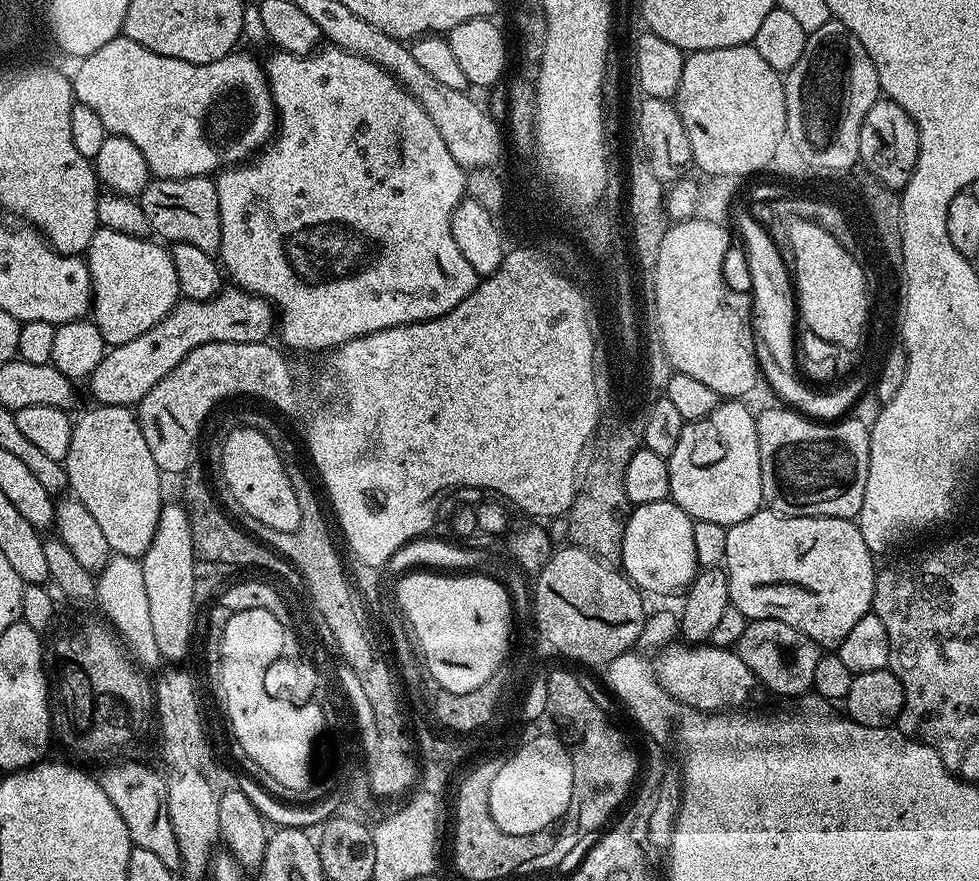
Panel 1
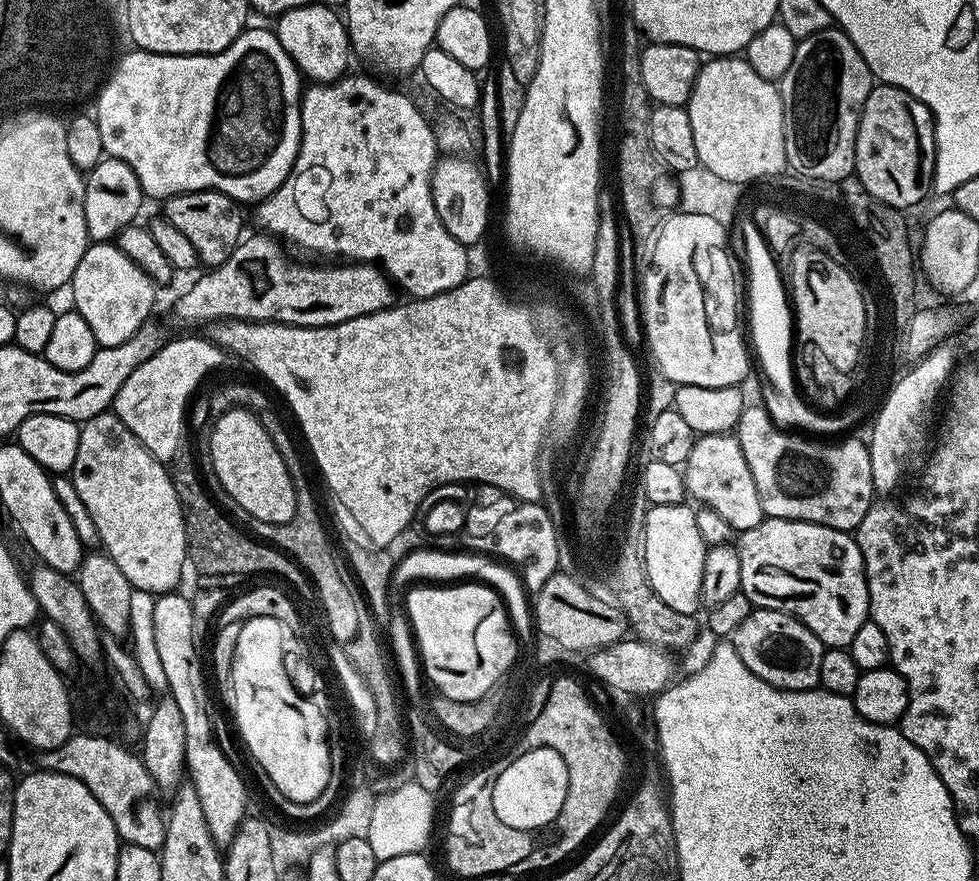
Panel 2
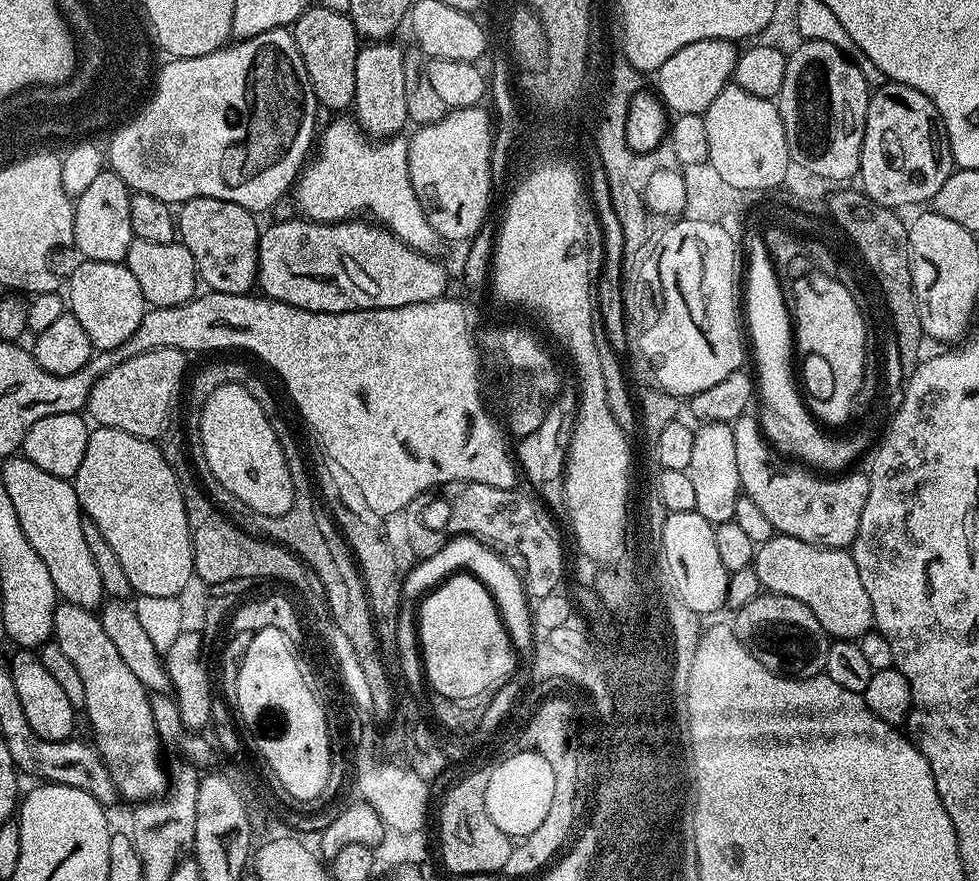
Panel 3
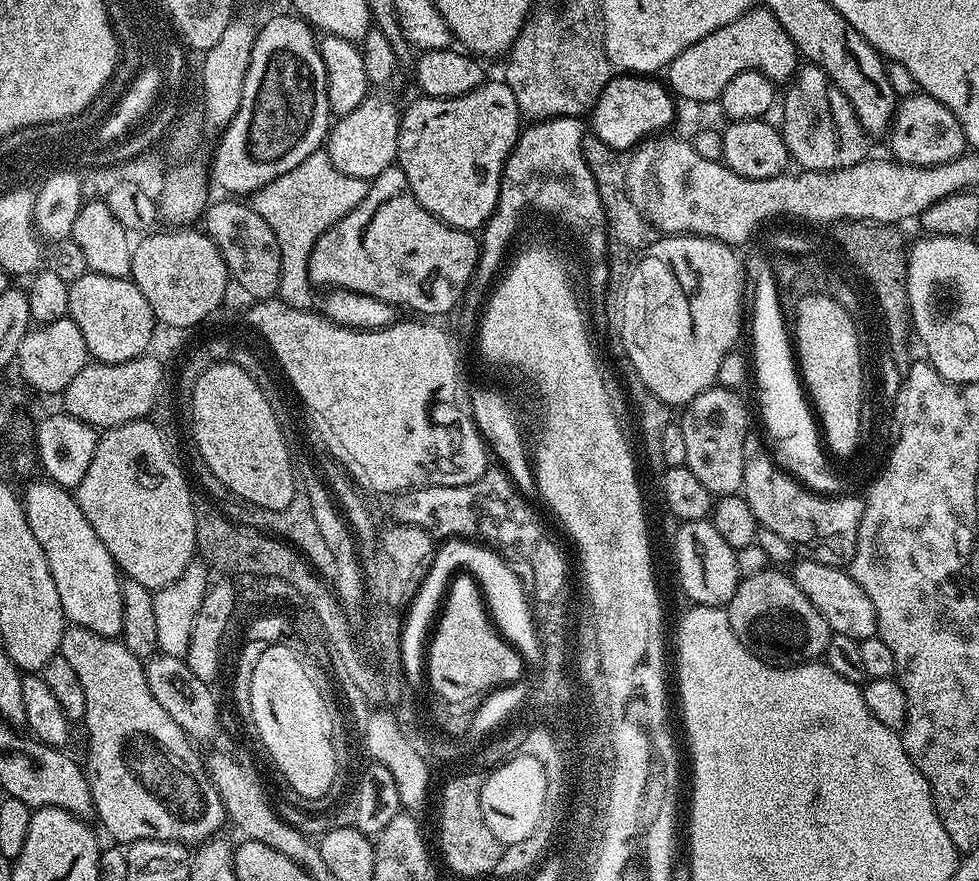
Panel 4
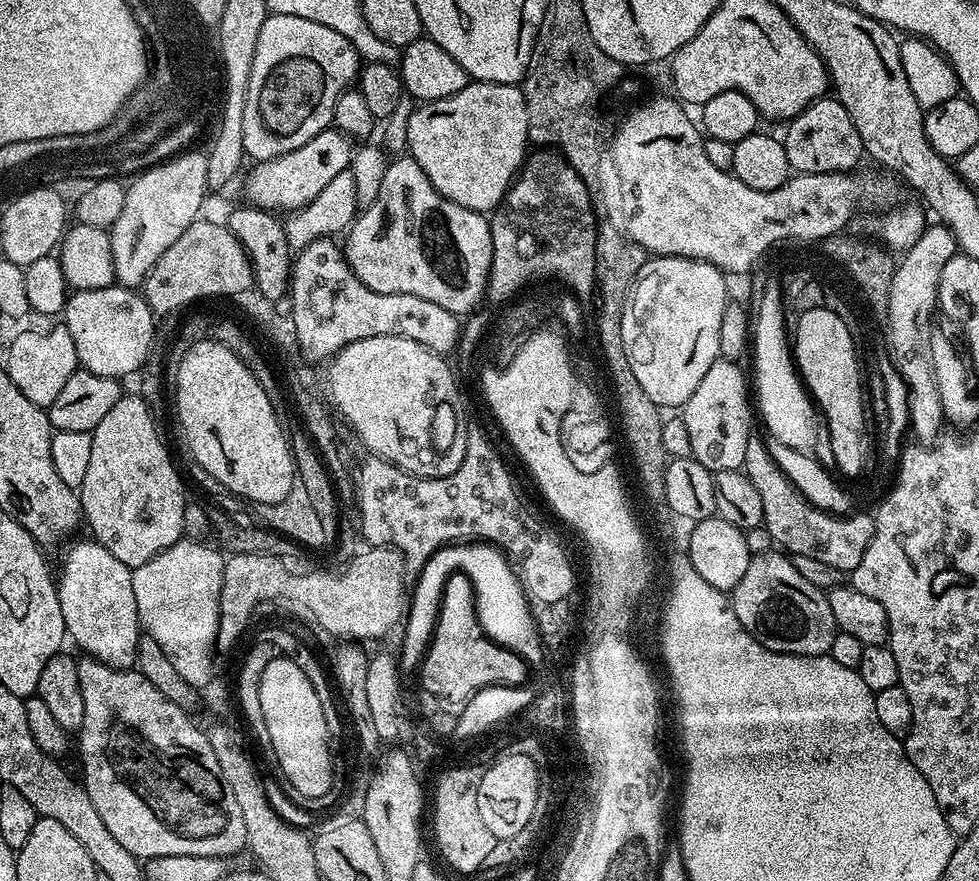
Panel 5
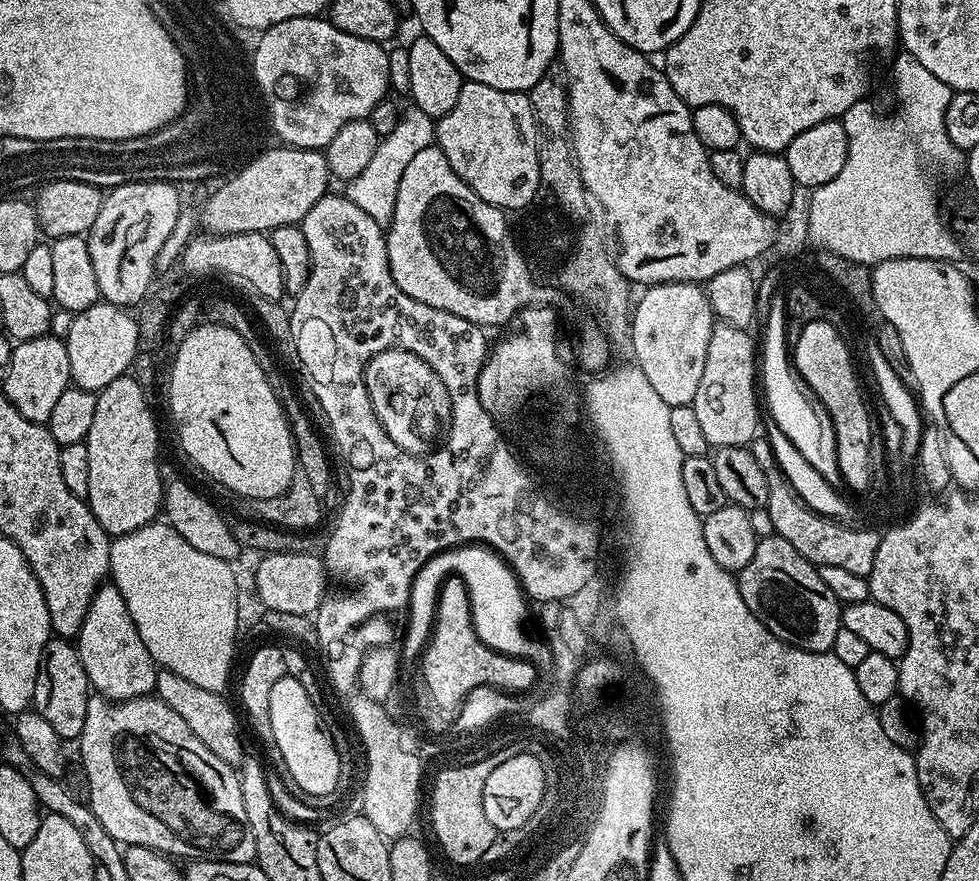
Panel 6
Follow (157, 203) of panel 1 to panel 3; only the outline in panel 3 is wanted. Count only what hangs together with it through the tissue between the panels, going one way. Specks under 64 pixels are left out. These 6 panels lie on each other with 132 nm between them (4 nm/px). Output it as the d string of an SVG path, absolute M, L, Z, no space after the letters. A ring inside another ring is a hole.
M196 196L179 205L175 218L179 243L184 244L194 257L199 283L205 289L247 296L257 287L258 246L262 228L256 225L257 217L253 213L222 198Z

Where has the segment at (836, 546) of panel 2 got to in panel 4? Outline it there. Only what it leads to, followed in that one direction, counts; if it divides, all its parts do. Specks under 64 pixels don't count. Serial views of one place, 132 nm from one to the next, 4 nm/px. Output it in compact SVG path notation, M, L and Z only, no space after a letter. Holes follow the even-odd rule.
M800 558L795 561L790 575L802 594L806 594L810 602L814 602L814 610L818 610L822 618L826 618L833 633L846 634L846 638L858 641L876 635L874 602L870 602L870 598L866 598L866 590L862 590L862 586L854 582L851 571Z

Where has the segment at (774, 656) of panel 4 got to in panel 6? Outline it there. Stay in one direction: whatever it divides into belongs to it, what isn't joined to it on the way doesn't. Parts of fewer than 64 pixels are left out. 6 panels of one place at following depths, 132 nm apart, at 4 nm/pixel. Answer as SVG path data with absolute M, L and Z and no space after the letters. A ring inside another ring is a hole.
M761 536L757 539L754 558L738 574L742 602L783 644L811 652L831 652L834 637L842 627L842 605L834 598L830 586L822 582L817 565L811 564L786 538Z

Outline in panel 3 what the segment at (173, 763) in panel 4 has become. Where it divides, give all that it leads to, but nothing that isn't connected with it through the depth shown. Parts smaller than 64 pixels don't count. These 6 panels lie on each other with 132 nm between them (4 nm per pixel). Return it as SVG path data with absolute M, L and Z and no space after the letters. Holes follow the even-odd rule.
M69 602L57 603L54 610L54 622L52 623L52 635L54 643L62 646L66 658L74 662L79 676L82 677L82 686L86 689L86 702L83 711L88 712L88 720L92 723L92 732L96 735L94 747L100 752L104 759L106 770L116 787L117 797L121 801L132 800L131 802L143 802L157 799L169 791L170 776L166 771L166 764L160 761L160 751L162 745L156 727L154 726L154 714L150 714L150 702L148 689L134 678L134 673L130 671L130 666L122 659L114 642L110 642L106 630L102 630L102 622L95 611L83 608L77 604Z

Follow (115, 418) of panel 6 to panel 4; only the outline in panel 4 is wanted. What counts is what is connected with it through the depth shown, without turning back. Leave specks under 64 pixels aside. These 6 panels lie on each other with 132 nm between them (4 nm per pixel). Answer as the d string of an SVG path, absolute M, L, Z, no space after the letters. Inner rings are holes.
M151 419L135 420L134 422L126 422L122 426L103 429L99 433L99 438L98 446L94 450L94 458L90 461L90 466L86 470L86 478L82 478L80 485L74 489L78 506L82 506L82 514L86 514L86 522L90 522L90 526L94 526L94 534L98 534L98 538L102 538L102 546L106 546L106 550L110 550L117 568L124 576L134 578L134 582L142 582L142 586L153 590L170 586L188 569L189 564L193 563L198 552L196 547L196 519L194 518L194 506L192 505L194 491L192 492L191 486L188 485L188 480L184 477L179 462L172 457L172 452L168 449L167 442L164 441L165 433L157 429L152 424Z

